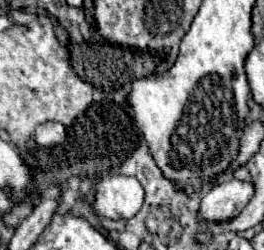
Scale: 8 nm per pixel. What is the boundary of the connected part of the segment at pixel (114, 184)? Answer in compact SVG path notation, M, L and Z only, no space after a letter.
M108 175L98 183L94 209L108 219L130 219L144 203L144 189L136 177Z

